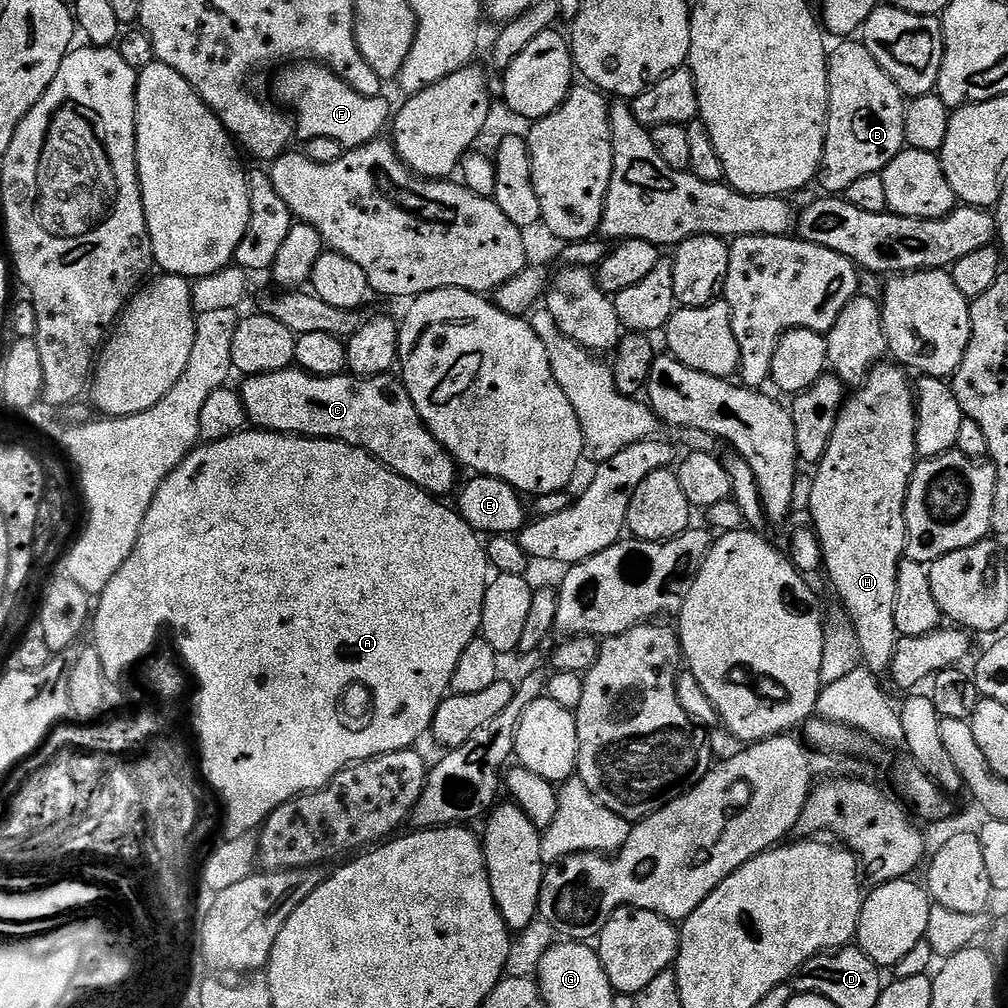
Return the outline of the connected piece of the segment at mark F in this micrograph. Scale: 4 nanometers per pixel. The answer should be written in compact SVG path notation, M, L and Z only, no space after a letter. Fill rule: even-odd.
M292 62L281 67L272 80L275 103L285 109L296 111L298 136L307 142L314 138L334 138L342 142L346 150L361 148L381 135L389 127L394 116L394 108L384 101L383 95L363 96L358 94L342 78L338 78L323 64L315 62ZM288 107L288 108L287 108ZM300 127L300 132L299 128Z

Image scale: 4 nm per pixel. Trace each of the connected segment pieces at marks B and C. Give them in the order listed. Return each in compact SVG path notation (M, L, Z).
M840 42L835 49L831 49L828 58L828 133L824 139L824 157L820 163L819 183L824 183L825 193L843 194L844 191L851 186L852 183L858 182L858 178L866 178L883 173L884 168L890 161L897 156L899 152L903 152L906 145L904 143L904 109L906 107L906 97L900 91L900 87L891 80L886 74L886 70L882 70L882 66L878 66L878 62L874 62L874 54L870 54L870 50L866 50L863 42Z
M293 366L282 370L281 372L271 372L270 374L262 374L261 376L249 376L243 381L244 385L239 385L238 391L242 402L244 403L244 413L248 416L249 421L257 429L265 432L286 432L289 436L311 436L321 440L340 440L343 444L349 444L355 448L362 448L370 453L375 460L380 460L392 472L397 472L402 478L406 478L414 486L418 486L423 492L429 492L437 498L447 497L449 494L455 493L458 488L458 479L456 480L456 472L458 473L458 465L453 460L452 455L444 449L438 441L430 434L430 430L424 423L420 421L419 414L416 413L414 402L410 398L410 394L404 389L403 383L399 379L395 380L395 375L386 376L370 376L361 378L351 374L341 374L338 376L311 376L308 372L301 372L299 368Z

